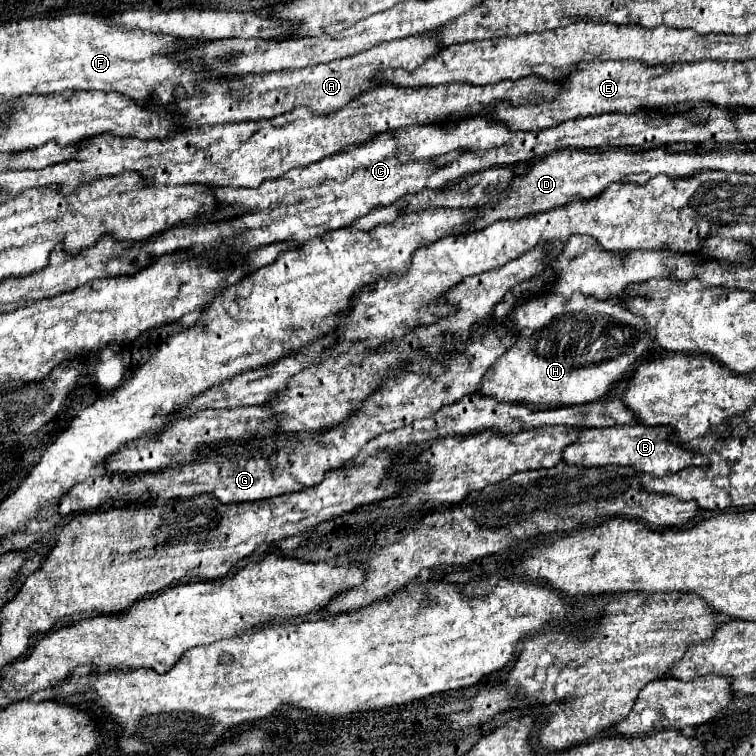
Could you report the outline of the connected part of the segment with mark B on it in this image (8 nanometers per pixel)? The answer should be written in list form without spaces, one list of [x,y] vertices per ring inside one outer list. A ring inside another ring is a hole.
[[[642,423],[634,425],[616,425],[600,429],[580,429],[578,439],[564,447],[562,461],[566,465],[580,467],[602,467],[602,465],[630,465],[642,473],[662,477],[666,473],[676,473],[688,465],[706,465],[704,457],[698,457],[686,449],[676,447],[668,441],[668,427],[648,427]]]

